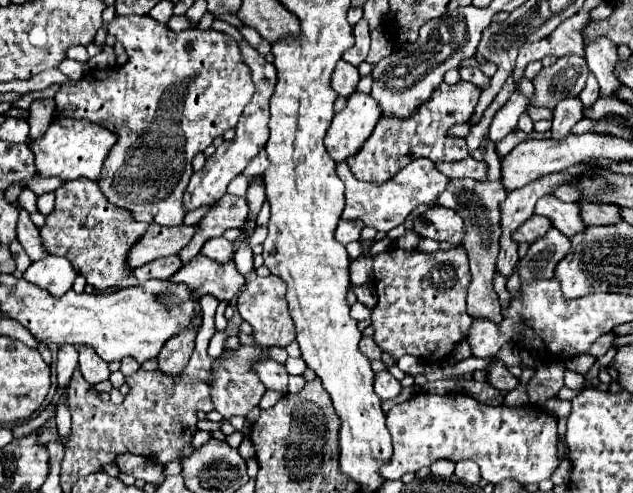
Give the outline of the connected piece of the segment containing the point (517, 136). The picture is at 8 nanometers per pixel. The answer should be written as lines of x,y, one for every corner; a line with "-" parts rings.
514,127
502,141
500,141
500,145
496,147
496,151
498,151
498,155
506,155
514,145
524,141
524,139
551,139
552,134
550,131
546,133
538,133
533,131
530,134
522,133
518,127

